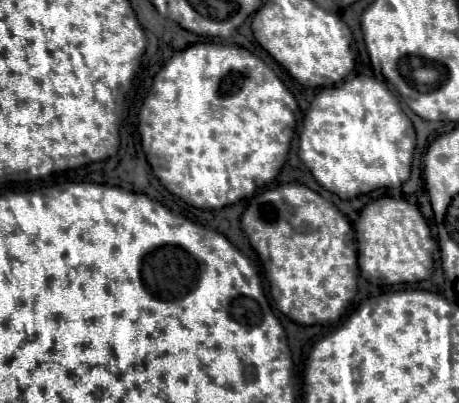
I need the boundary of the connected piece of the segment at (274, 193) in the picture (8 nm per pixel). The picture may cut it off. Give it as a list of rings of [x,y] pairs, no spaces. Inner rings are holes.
[[[281,184],[271,190],[257,194],[241,216],[243,232],[249,236],[251,246],[257,250],[265,274],[269,280],[269,290],[275,306],[293,322],[303,326],[313,326],[321,322],[337,322],[345,312],[351,298],[357,294],[357,250],[355,232],[349,220],[339,212],[339,208],[321,198],[317,192],[303,184]]]

